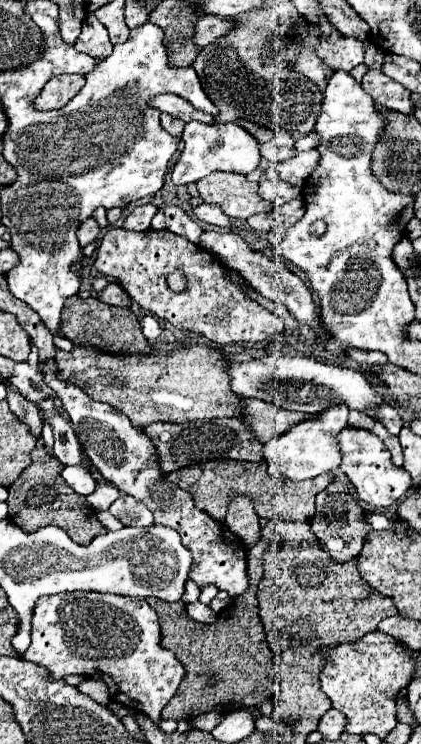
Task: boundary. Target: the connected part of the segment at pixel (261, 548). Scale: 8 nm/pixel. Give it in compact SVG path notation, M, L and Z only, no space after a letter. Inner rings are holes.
M259 542L255 546L249 548L247 554L247 574L249 574L249 588L241 594L235 596L233 602L229 606L225 606L215 624L199 624L195 620L191 620L183 608L181 602L161 602L157 598L147 598L147 604L153 606L153 610L159 616L159 626L161 626L161 646L171 650L177 660L183 664L185 668L185 682L191 686L191 694L177 694L169 700L169 704L163 708L163 720L185 720L191 722L197 716L205 714L205 712L217 712L217 714L231 714L233 710L239 708L247 708L247 706L257 706L261 708L261 704L267 698L273 698L279 692L279 666L273 660L273 652L267 644L267 636L265 636L265 628L261 626L259 614L257 614L257 584L263 578L263 554L267 550L265 542ZM211 676L219 676L217 684L209 684Z

